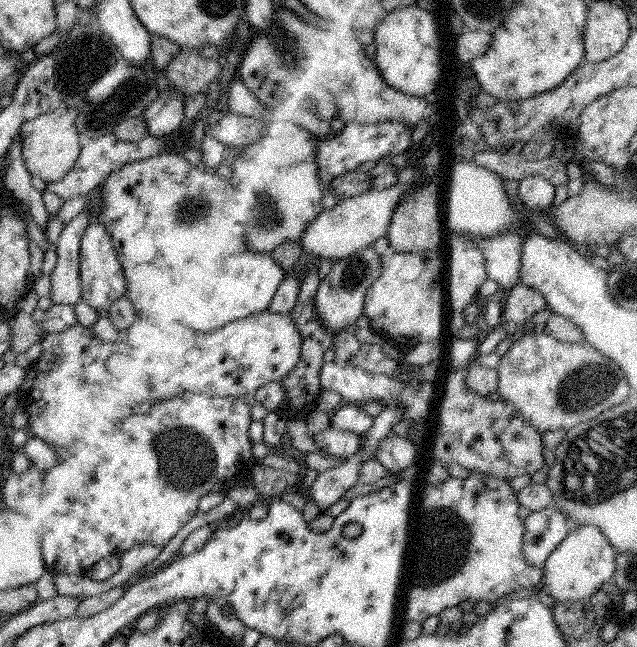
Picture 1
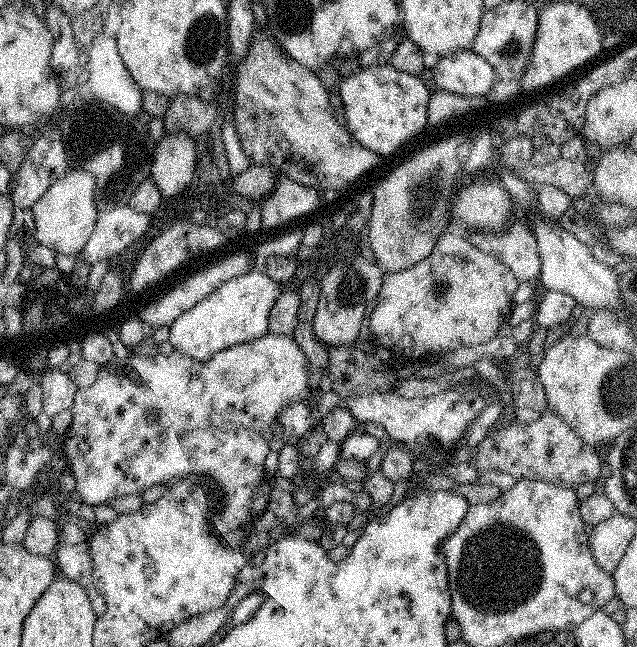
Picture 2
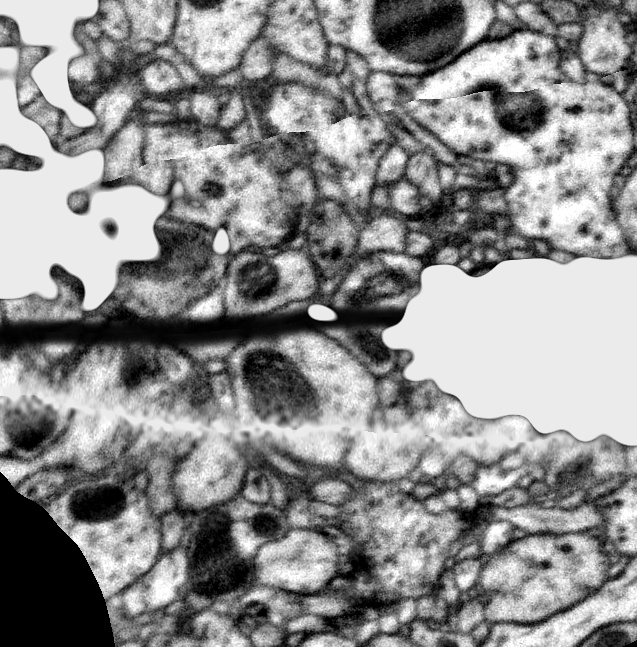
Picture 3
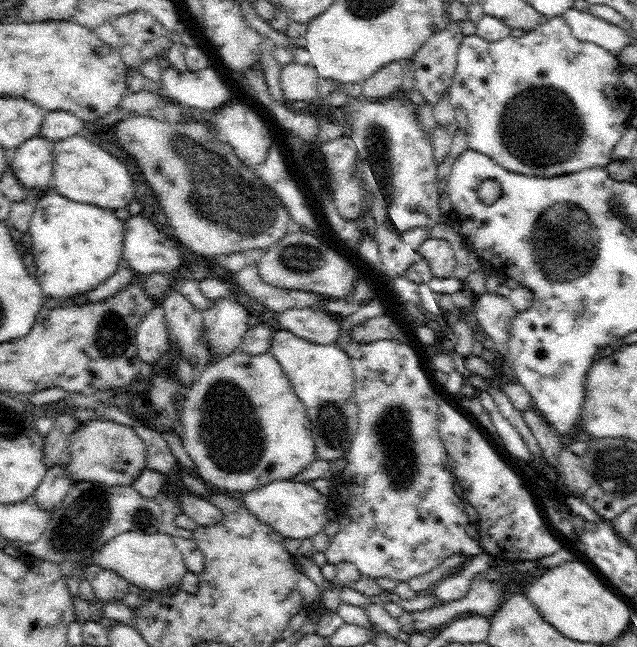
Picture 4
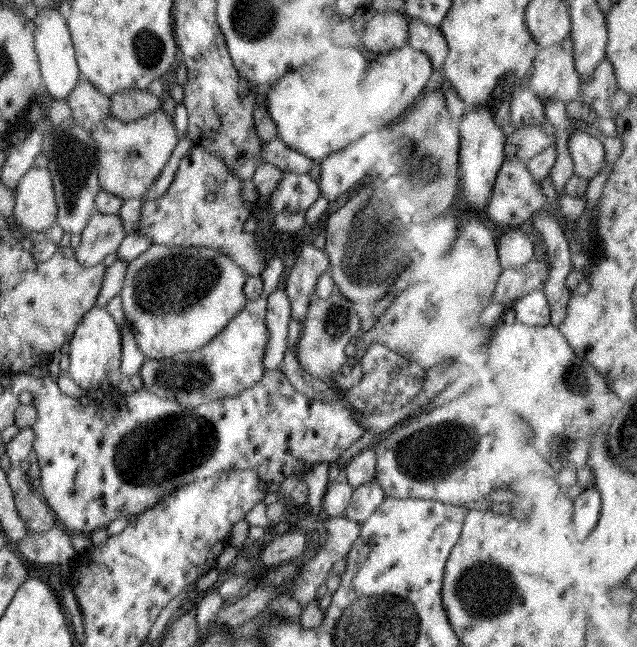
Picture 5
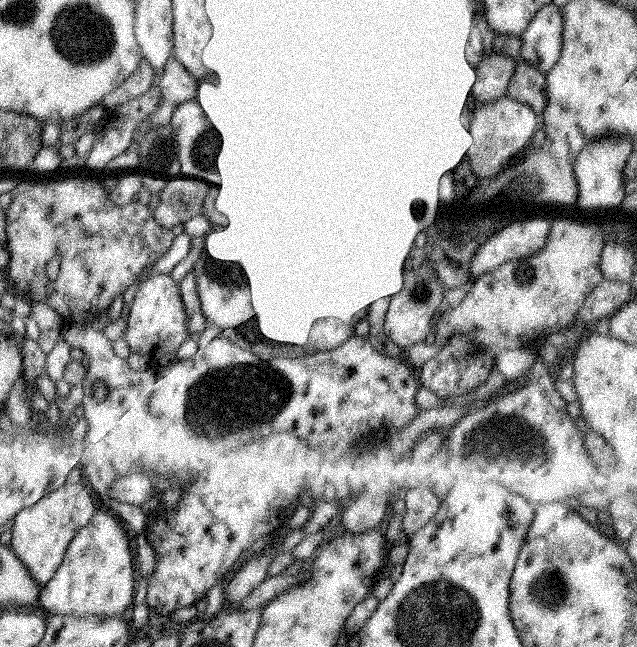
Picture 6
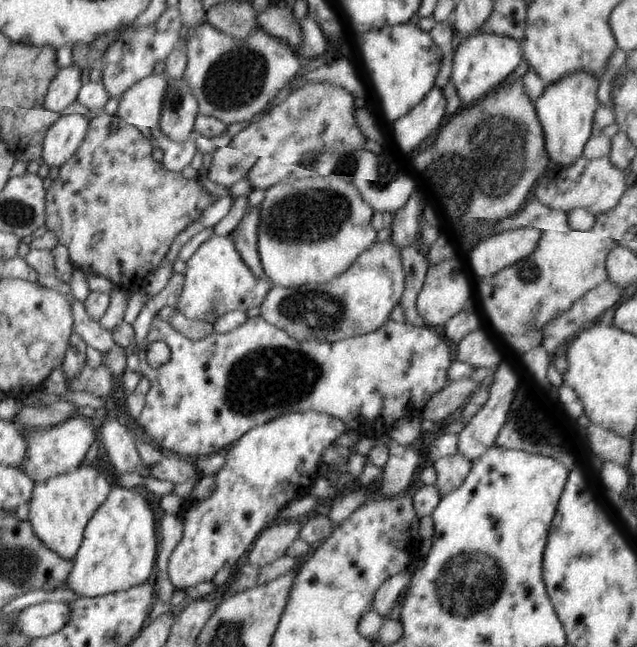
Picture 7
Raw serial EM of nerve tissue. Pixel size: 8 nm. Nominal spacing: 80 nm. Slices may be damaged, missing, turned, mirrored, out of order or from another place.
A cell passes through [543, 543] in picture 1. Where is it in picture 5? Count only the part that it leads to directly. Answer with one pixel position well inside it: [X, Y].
[587, 504]

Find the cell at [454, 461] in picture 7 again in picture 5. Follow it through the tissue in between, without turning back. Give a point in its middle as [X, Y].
[343, 533]

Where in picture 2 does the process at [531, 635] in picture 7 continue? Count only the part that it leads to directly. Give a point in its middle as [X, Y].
[382, 613]

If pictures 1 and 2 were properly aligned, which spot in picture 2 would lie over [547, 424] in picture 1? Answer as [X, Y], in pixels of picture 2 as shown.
[599, 431]

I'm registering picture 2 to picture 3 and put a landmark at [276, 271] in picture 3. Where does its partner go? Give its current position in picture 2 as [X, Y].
[351, 306]

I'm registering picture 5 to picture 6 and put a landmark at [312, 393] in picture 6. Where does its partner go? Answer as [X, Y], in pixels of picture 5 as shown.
[239, 433]

